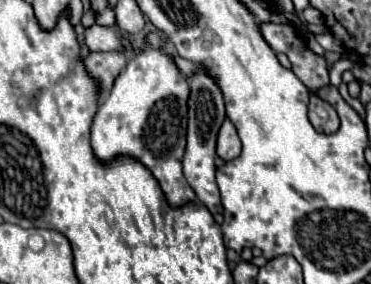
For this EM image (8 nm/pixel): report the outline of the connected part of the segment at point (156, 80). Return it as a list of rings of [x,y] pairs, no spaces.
[[[158,32],[146,34],[144,50],[132,58],[138,64],[138,78],[116,78],[104,104],[98,106],[92,124],[92,148],[104,162],[116,158],[116,154],[128,154],[140,160],[158,180],[166,200],[172,206],[182,206],[196,200],[194,190],[182,174],[190,86],[180,76],[170,54],[162,50],[164,44],[166,40]]]

